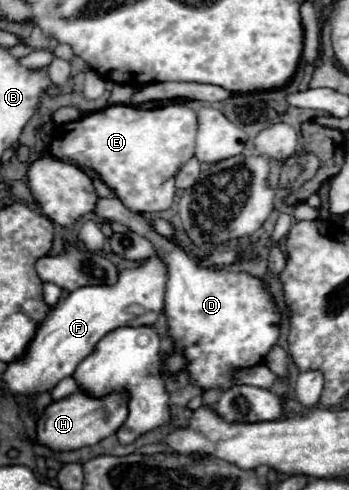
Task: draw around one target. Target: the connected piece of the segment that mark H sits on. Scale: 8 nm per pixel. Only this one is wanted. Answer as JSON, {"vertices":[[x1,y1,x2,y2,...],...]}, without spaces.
{"vertices":[[79,391,65,399,53,401,37,421,39,443,51,447,53,451,67,451,95,445,101,439,115,435,119,427,123,427,123,423,127,421,127,399,129,395,125,391,111,391,111,395,103,397,93,397]]}

